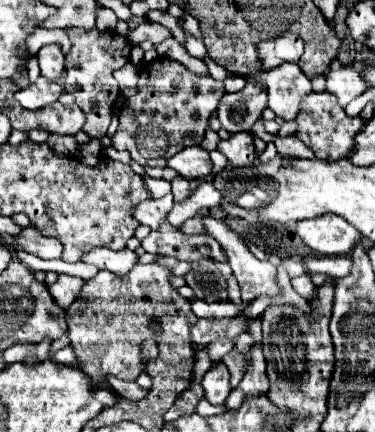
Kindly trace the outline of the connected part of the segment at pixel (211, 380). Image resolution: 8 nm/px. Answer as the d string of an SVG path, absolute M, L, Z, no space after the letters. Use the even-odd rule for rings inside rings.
M217 364L211 366L211 370L203 376L201 386L205 390L205 398L213 404L213 406L221 406L225 404L231 386L229 386L229 370L225 364Z

